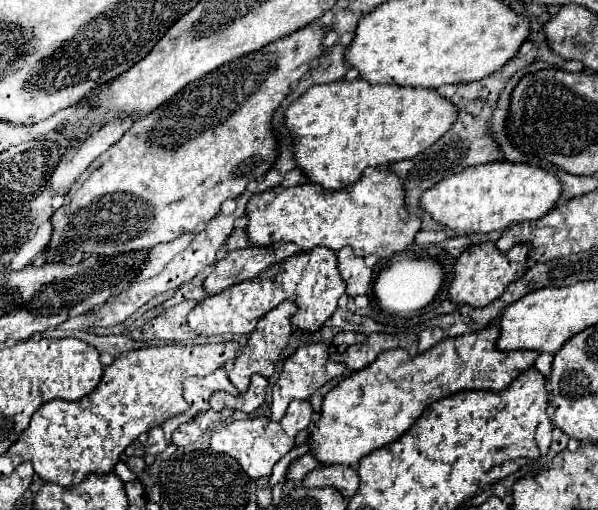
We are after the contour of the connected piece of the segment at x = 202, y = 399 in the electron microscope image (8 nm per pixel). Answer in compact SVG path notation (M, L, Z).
M217 369L213 371L211 375L207 377L189 377L183 385L183 395L185 395L185 401L189 403L189 409L185 413L181 413L179 417L171 417L171 421L165 421L163 423L163 431L165 431L165 437L167 441L171 439L173 431L187 423L189 419L193 419L197 413L201 411L207 411L209 409L209 397L215 393L215 391L225 391L225 393L231 393L231 395L237 395L237 387L229 381L225 369Z

